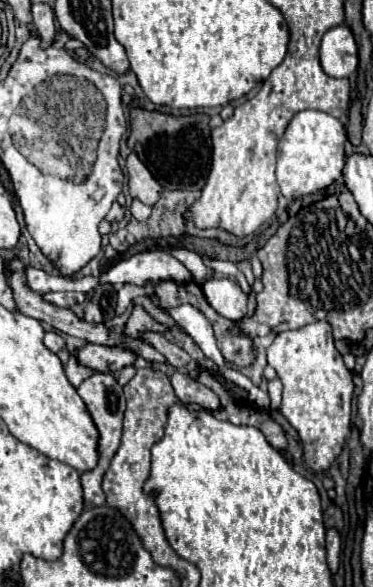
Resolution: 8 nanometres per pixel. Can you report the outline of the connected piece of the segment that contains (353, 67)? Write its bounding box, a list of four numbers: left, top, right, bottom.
[319,24,357,78]

